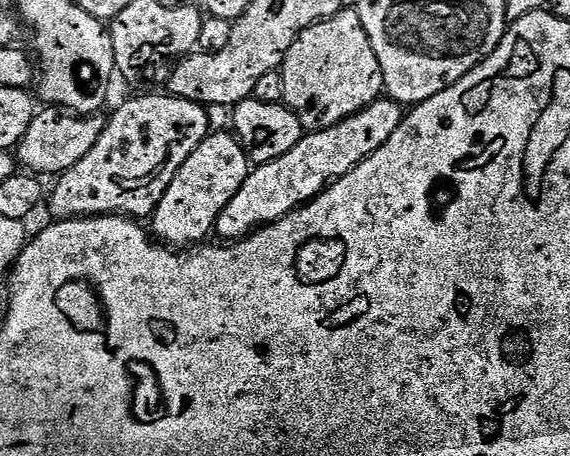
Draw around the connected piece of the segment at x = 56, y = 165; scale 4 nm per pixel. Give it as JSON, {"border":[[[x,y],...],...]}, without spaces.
{"border":[[[46,108],[46,111],[35,113],[28,132],[23,136],[16,147],[16,158],[22,162],[27,171],[35,176],[54,174],[61,176],[65,170],[72,168],[96,144],[96,140],[102,134],[103,119],[98,116],[83,116],[73,112],[63,112],[58,108]]]}

